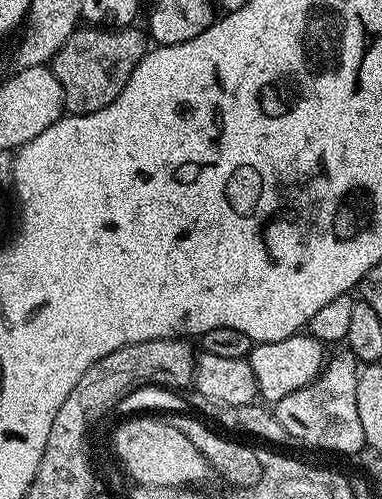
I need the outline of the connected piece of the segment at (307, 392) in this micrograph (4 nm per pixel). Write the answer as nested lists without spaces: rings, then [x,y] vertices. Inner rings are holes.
[[[342,351],[335,358],[328,360],[319,372],[319,376],[313,378],[308,385],[285,395],[285,399],[274,402],[273,410],[281,426],[285,427],[288,438],[296,437],[315,449],[328,449],[331,453],[358,454],[364,448],[363,432],[361,431],[361,418],[357,415],[357,362],[350,351]]]

